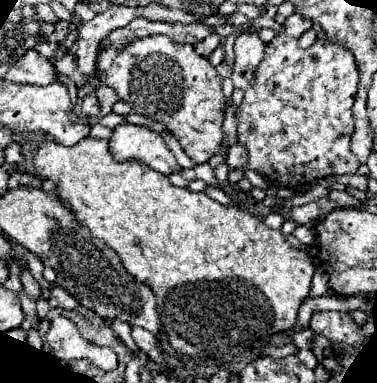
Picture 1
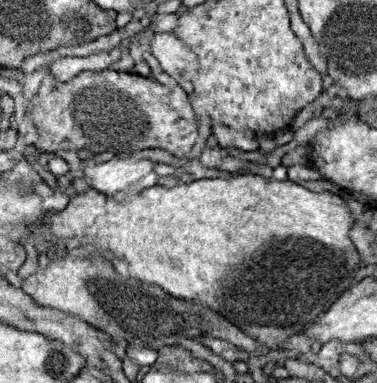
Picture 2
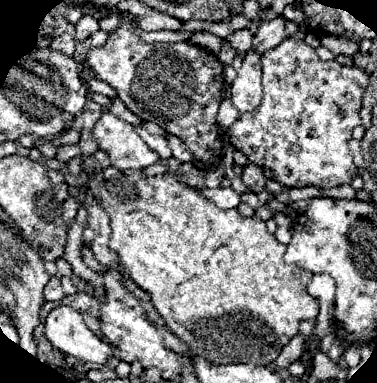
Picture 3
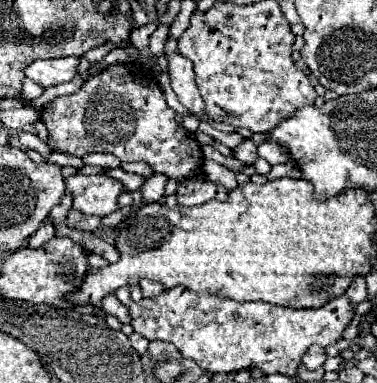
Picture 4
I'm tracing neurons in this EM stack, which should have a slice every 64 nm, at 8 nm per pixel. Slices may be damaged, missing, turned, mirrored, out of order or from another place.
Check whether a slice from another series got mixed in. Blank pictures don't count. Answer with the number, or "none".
none

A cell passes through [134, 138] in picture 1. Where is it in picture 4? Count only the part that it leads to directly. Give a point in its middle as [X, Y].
[98, 195]

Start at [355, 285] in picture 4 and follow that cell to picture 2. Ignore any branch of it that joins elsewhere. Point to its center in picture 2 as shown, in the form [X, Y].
[360, 235]

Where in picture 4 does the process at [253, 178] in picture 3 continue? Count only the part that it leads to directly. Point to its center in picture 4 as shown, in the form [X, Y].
[246, 152]

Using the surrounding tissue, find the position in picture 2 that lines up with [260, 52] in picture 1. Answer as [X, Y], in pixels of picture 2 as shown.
[175, 40]

